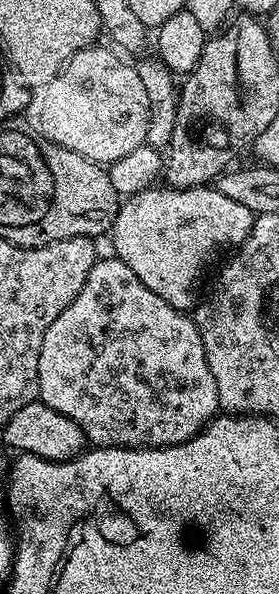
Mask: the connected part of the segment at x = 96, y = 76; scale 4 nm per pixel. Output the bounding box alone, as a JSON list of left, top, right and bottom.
[27,45,149,164]

